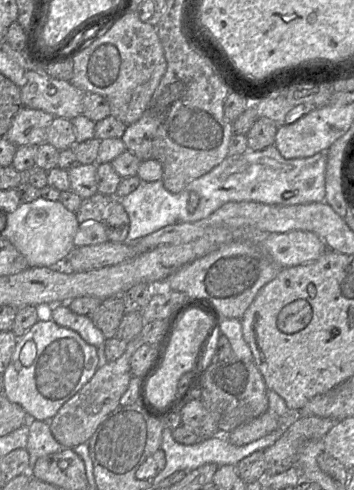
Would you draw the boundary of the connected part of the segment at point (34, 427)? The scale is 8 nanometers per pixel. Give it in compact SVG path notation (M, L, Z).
M30 419L27 425L29 435L26 450L29 453L30 471L40 457L59 452L63 447L52 435L49 422Z

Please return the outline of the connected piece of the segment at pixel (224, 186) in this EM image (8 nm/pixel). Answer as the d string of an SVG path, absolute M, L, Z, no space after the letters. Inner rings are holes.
M272 145L261 151L248 149L241 155L228 156L177 194L169 192L162 180L141 181L135 191L119 199L130 221L125 243L135 243L168 225L207 218L228 202L251 201L283 206L323 202L326 194L326 164L326 152L307 158L285 159Z

